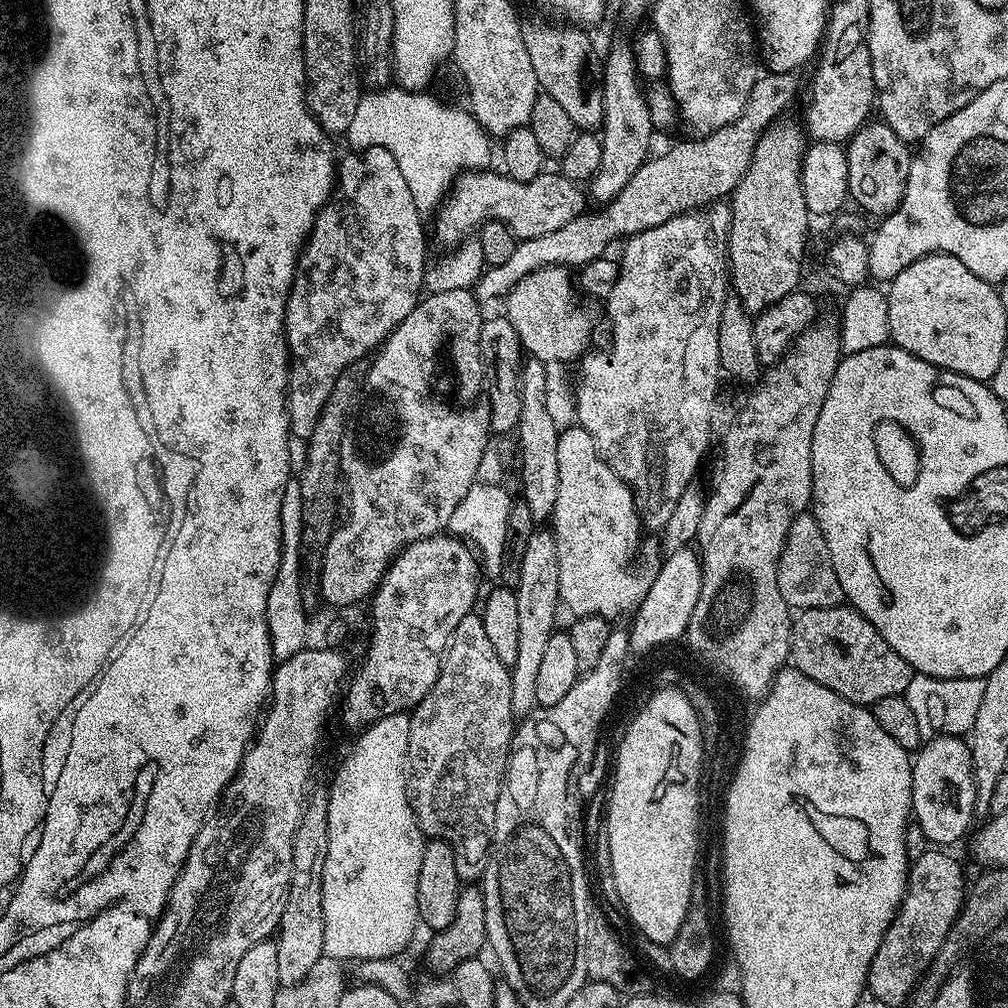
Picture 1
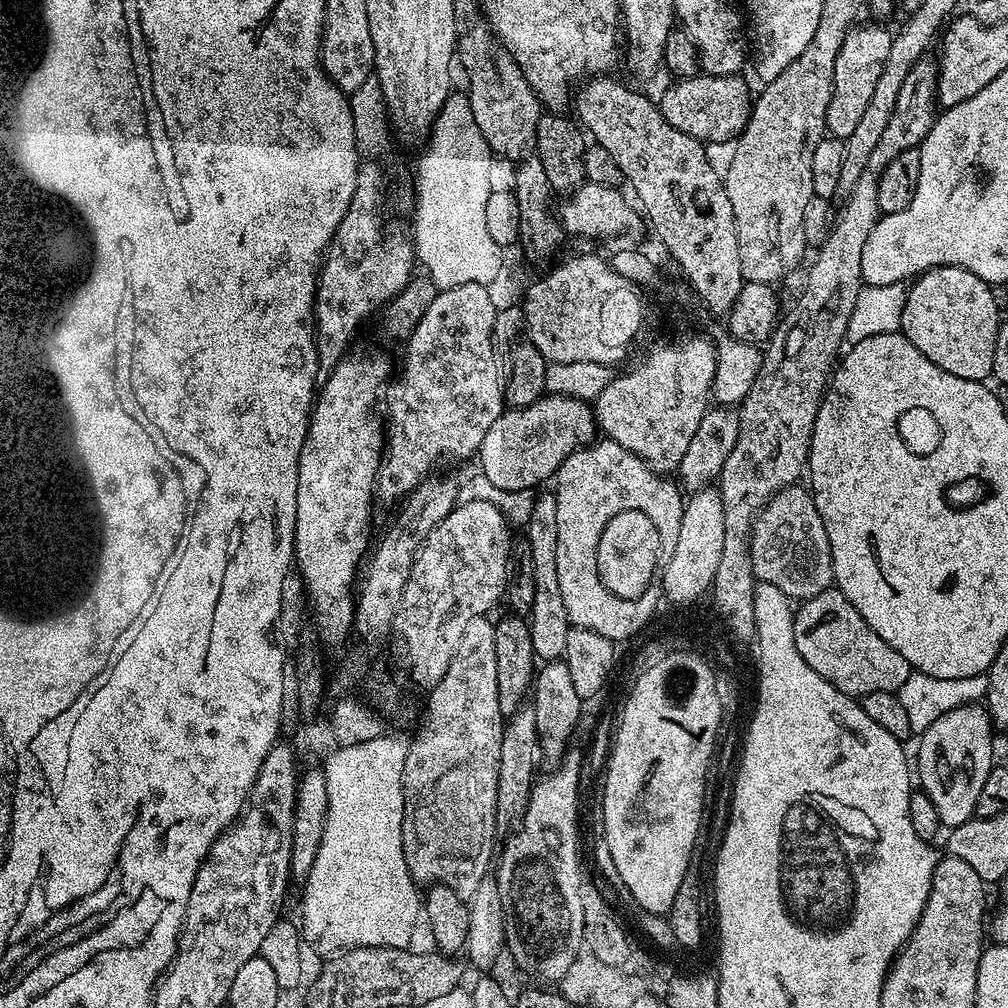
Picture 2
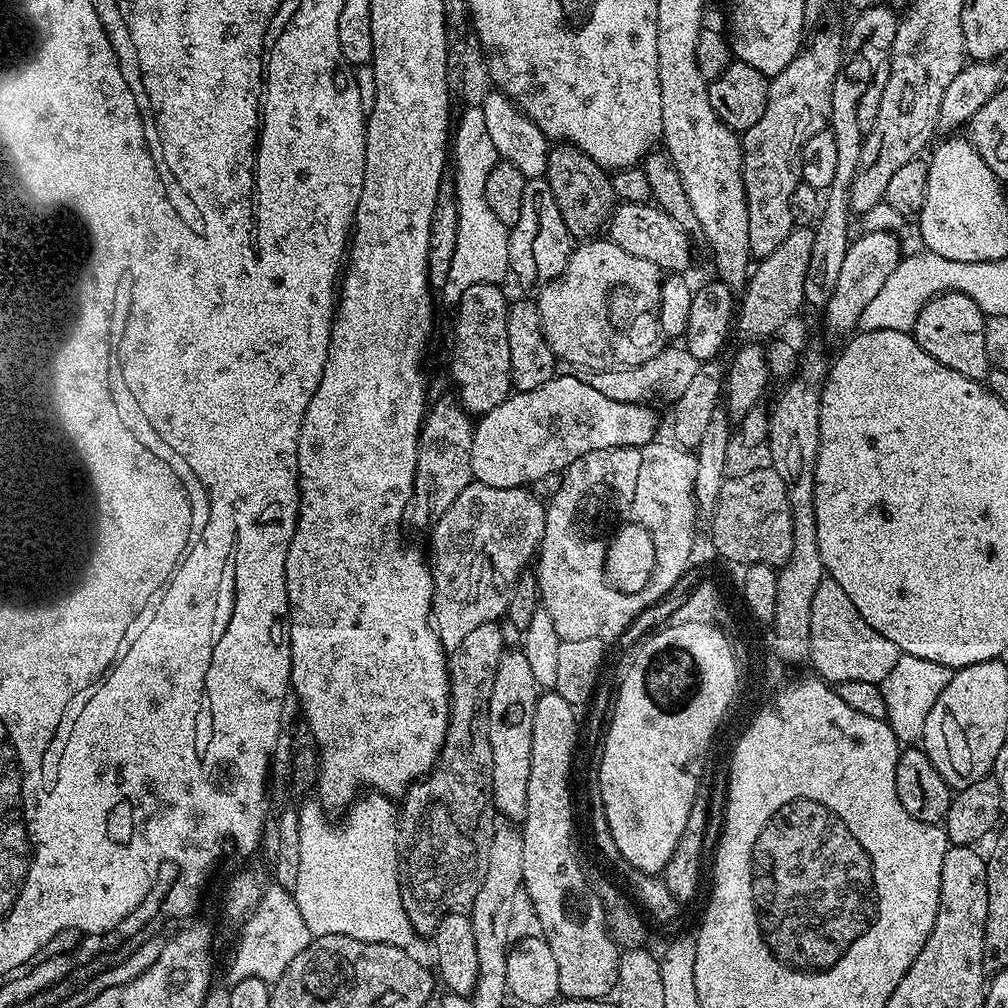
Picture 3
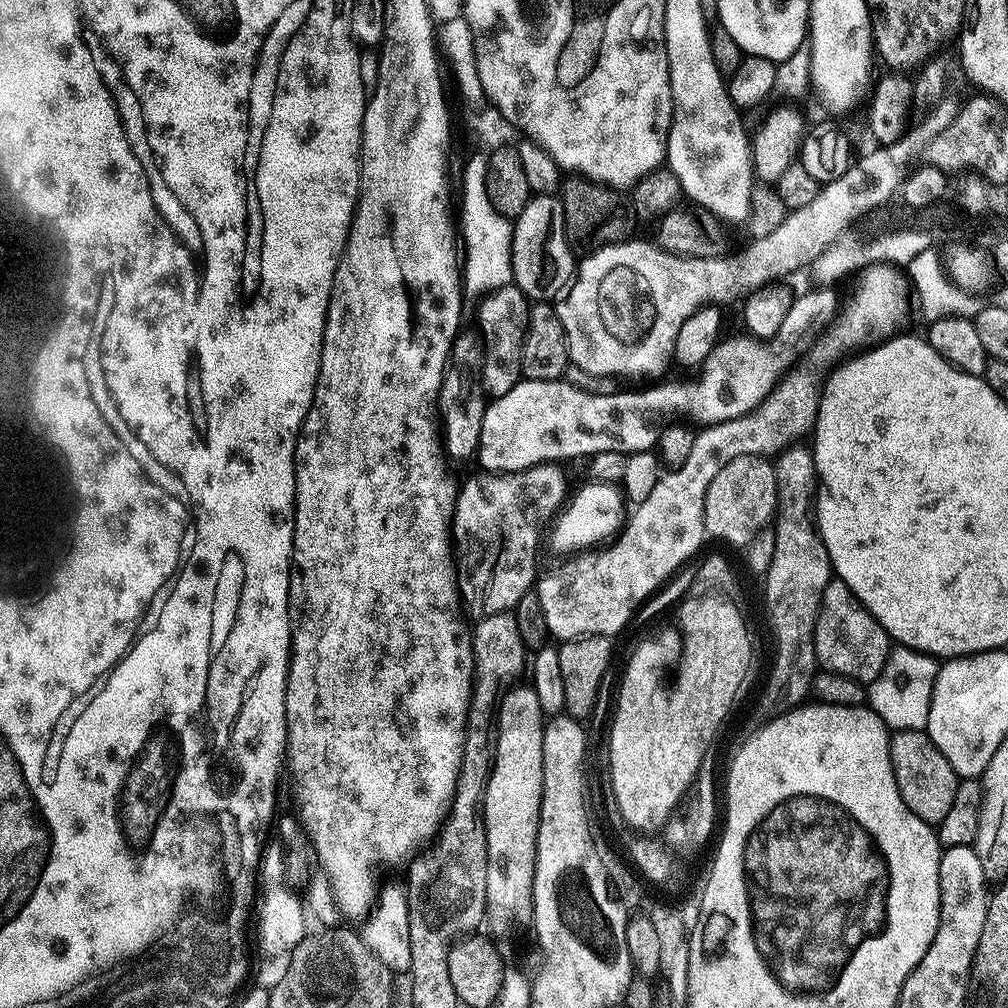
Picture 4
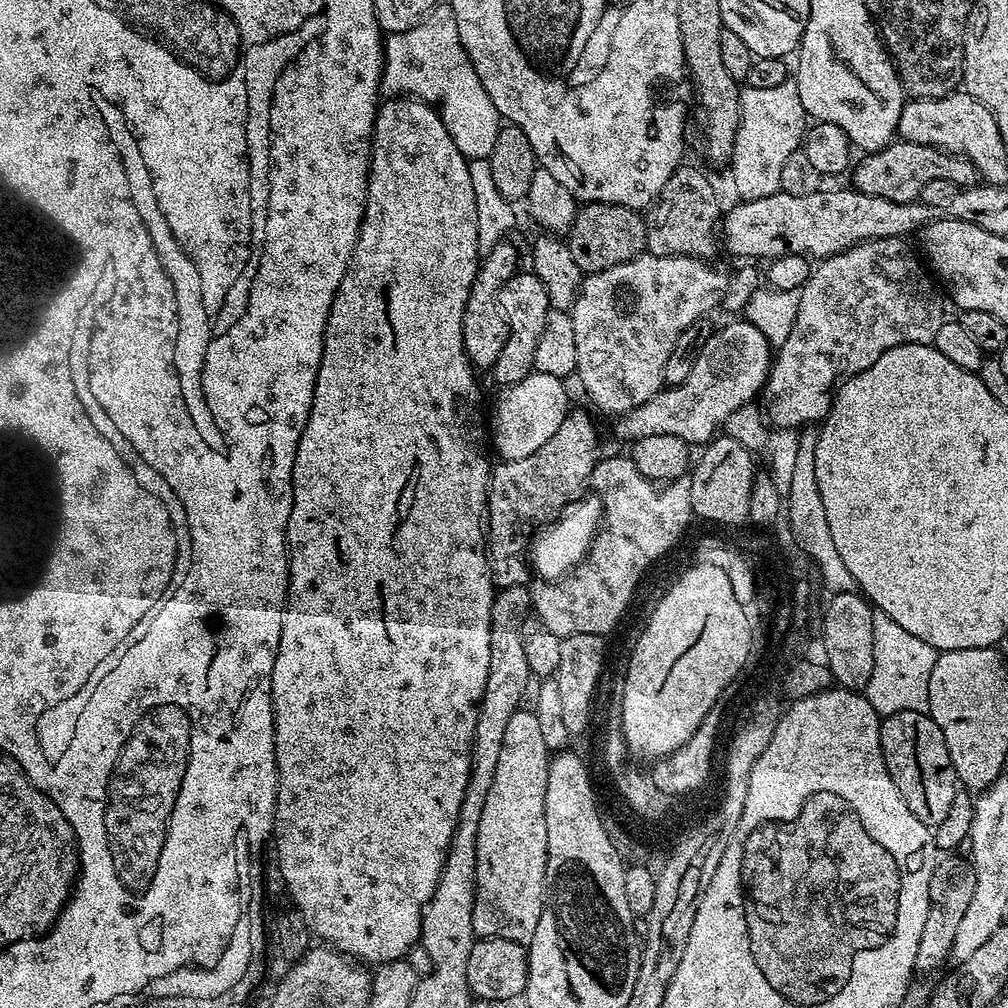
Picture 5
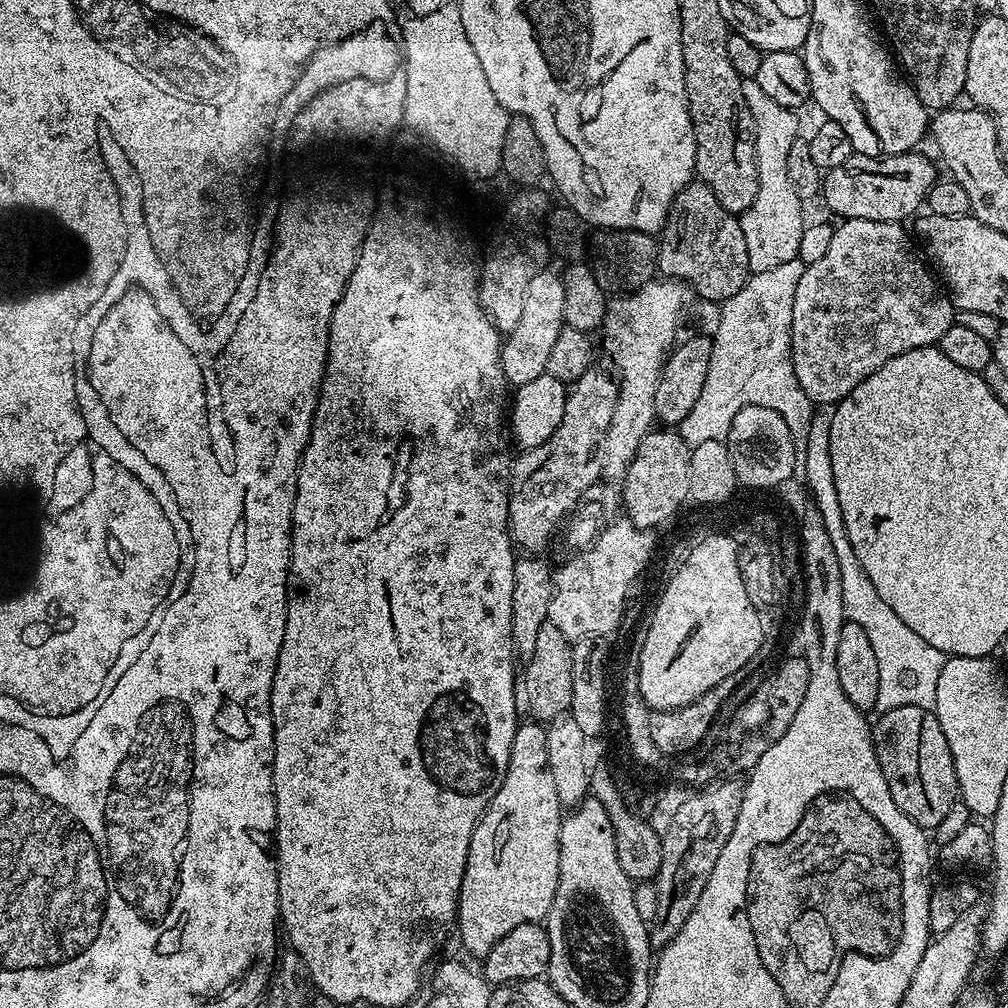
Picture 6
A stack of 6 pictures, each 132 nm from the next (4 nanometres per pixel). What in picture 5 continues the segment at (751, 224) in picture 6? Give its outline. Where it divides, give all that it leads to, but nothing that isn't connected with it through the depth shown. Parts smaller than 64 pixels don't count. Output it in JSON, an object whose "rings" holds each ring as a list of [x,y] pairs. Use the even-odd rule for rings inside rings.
{"rings":[[[787,78],[772,88],[743,87],[739,96],[739,120],[730,161],[732,180],[741,201],[757,201],[781,191],[784,163],[792,152],[799,149],[806,134],[808,115],[802,106],[796,82]]]}

